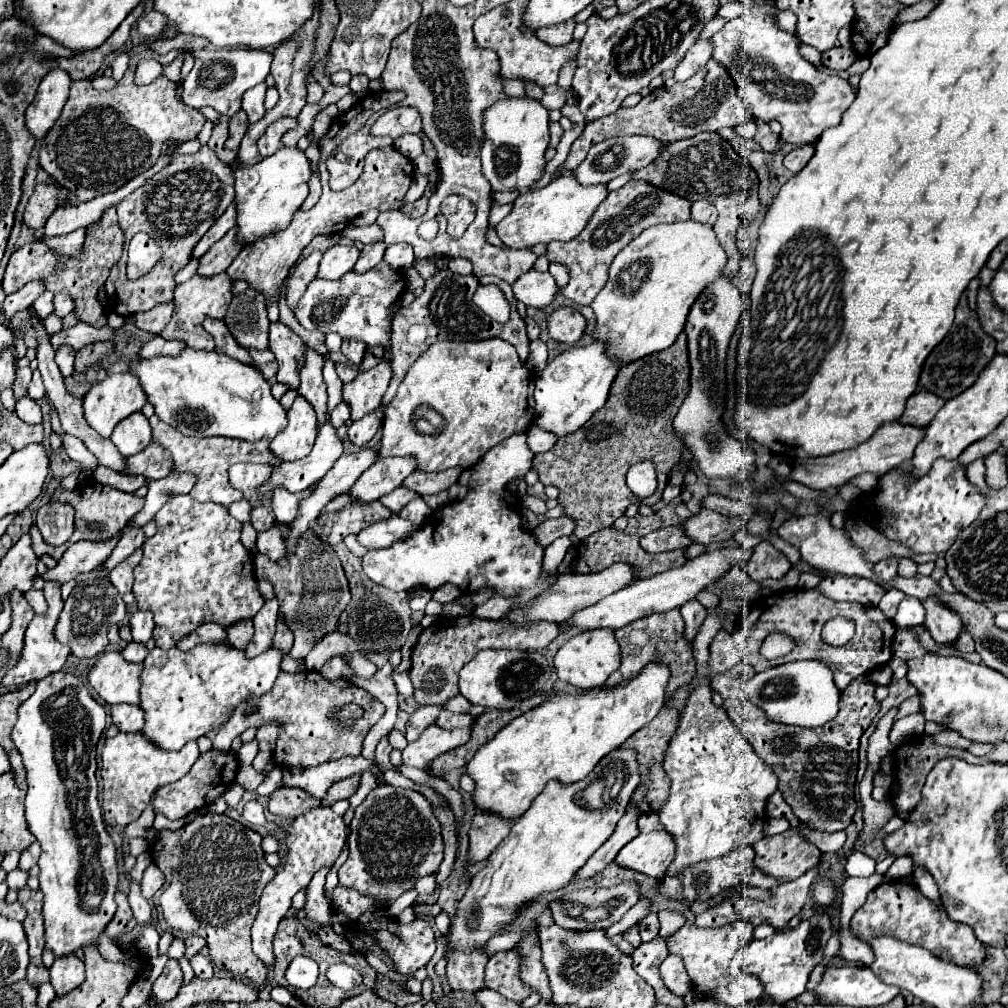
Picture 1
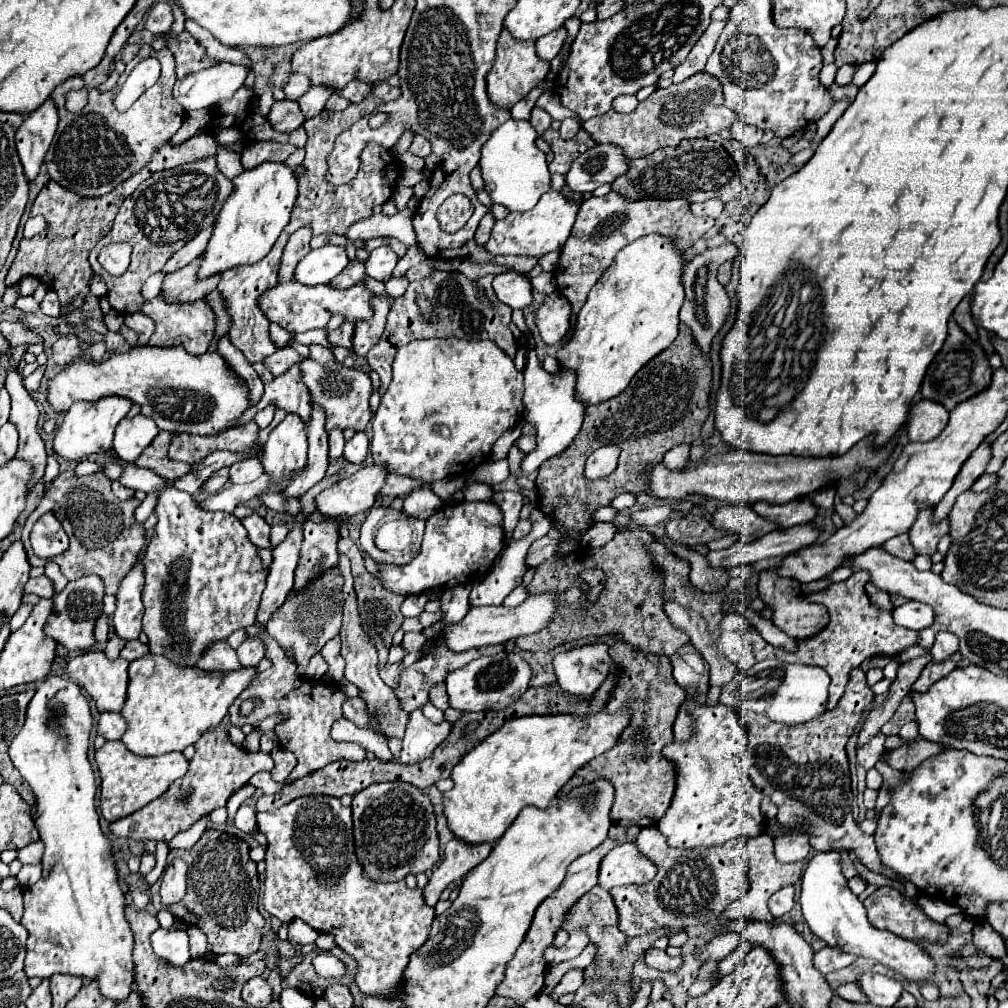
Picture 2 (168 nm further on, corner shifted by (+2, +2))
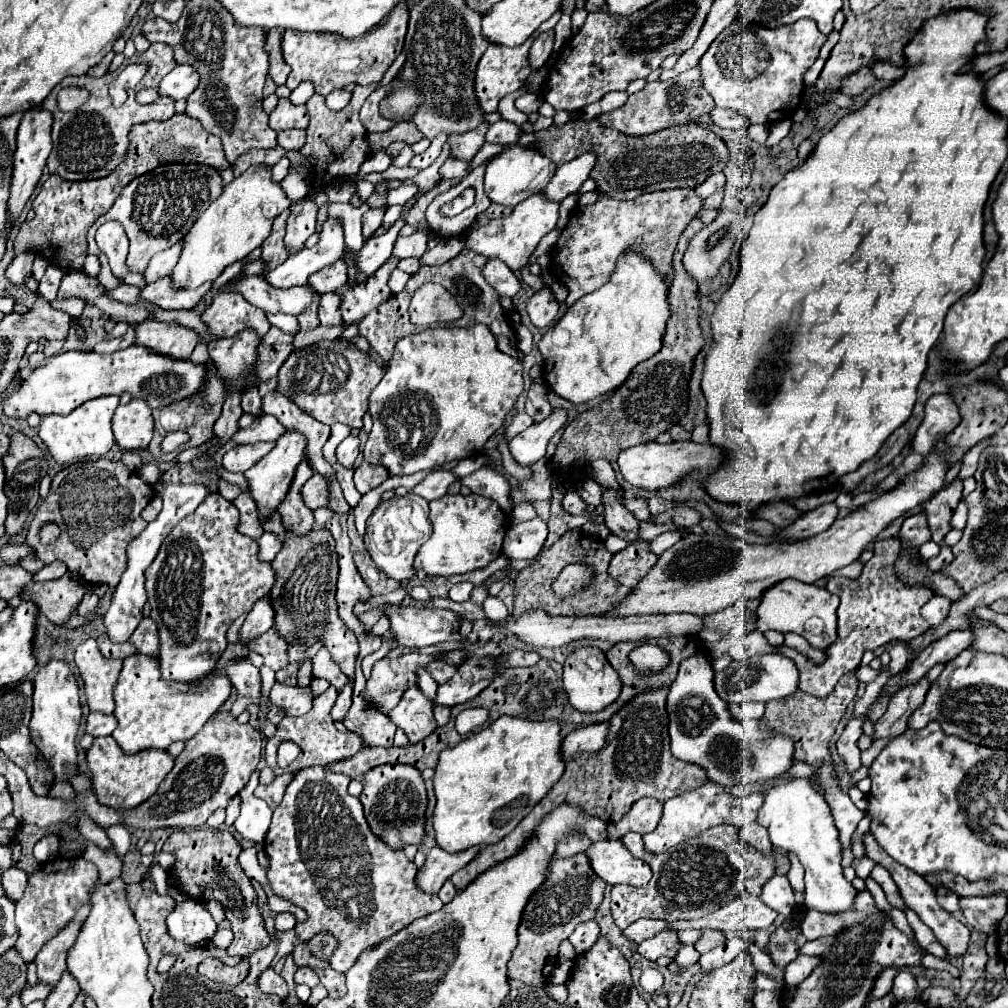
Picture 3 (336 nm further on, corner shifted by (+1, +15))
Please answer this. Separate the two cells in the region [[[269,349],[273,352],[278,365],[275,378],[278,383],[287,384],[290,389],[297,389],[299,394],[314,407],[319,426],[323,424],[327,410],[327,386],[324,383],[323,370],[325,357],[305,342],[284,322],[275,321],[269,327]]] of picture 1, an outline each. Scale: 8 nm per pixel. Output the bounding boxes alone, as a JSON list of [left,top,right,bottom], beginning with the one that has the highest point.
[[269,321,305,389],[297,345,327,426]]

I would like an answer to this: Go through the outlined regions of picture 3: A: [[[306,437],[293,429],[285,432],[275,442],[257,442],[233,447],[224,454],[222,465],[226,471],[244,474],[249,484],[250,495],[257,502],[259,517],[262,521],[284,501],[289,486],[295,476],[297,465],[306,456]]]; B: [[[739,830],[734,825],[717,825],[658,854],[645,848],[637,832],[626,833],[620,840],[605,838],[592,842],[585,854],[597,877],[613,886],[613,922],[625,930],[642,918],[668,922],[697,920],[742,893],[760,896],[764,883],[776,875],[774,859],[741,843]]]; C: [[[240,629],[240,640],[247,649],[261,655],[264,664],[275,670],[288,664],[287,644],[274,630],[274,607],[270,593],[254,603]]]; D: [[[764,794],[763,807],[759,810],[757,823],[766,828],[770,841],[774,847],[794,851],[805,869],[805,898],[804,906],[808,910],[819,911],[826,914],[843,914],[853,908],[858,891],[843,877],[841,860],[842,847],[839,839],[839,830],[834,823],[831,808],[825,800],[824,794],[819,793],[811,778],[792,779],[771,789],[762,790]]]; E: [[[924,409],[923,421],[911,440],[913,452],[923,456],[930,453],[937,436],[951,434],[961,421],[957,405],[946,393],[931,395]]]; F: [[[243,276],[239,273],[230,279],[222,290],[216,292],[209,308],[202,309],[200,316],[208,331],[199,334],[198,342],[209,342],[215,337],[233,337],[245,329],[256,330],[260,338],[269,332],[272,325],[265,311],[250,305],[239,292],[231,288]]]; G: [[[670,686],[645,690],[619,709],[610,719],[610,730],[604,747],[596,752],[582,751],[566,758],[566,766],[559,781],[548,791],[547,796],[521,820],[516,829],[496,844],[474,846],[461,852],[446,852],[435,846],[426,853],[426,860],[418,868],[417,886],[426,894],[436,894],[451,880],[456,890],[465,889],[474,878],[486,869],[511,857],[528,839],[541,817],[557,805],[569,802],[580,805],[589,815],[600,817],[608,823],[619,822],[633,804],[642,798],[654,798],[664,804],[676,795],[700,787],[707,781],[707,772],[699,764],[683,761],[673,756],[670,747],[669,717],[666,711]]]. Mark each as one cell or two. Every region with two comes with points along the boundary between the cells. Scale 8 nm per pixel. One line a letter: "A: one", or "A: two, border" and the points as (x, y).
A: two, border (274, 442), (273, 446), (244, 474)
B: two, border (619, 840), (648, 866), (651, 877), (645, 885), (618, 883), (613, 886)
C: two, border (273, 627), (271, 626), (259, 636), (245, 643)
D: one
E: one
F: one
G: two, border (483, 847), (459, 868), (450, 879)

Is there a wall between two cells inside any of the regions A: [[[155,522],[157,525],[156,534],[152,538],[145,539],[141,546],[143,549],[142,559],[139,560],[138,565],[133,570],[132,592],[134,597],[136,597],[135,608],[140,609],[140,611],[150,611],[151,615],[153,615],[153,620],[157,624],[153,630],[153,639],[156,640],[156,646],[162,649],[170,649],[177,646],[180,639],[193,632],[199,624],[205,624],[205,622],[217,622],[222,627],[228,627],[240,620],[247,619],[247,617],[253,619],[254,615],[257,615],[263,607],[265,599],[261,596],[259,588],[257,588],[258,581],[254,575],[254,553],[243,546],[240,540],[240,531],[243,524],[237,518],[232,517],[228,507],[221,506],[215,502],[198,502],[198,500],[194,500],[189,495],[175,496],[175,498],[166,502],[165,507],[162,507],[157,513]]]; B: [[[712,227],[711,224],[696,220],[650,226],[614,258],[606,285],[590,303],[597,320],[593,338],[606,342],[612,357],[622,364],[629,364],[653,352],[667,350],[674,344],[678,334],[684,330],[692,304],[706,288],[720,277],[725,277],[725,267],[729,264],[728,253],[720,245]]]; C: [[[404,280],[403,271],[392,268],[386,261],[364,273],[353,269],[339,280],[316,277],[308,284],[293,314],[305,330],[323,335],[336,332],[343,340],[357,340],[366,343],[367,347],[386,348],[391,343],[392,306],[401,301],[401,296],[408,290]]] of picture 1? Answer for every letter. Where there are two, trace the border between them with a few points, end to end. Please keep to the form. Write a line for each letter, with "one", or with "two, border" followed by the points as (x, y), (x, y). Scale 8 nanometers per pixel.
A: one
B: one
C: one

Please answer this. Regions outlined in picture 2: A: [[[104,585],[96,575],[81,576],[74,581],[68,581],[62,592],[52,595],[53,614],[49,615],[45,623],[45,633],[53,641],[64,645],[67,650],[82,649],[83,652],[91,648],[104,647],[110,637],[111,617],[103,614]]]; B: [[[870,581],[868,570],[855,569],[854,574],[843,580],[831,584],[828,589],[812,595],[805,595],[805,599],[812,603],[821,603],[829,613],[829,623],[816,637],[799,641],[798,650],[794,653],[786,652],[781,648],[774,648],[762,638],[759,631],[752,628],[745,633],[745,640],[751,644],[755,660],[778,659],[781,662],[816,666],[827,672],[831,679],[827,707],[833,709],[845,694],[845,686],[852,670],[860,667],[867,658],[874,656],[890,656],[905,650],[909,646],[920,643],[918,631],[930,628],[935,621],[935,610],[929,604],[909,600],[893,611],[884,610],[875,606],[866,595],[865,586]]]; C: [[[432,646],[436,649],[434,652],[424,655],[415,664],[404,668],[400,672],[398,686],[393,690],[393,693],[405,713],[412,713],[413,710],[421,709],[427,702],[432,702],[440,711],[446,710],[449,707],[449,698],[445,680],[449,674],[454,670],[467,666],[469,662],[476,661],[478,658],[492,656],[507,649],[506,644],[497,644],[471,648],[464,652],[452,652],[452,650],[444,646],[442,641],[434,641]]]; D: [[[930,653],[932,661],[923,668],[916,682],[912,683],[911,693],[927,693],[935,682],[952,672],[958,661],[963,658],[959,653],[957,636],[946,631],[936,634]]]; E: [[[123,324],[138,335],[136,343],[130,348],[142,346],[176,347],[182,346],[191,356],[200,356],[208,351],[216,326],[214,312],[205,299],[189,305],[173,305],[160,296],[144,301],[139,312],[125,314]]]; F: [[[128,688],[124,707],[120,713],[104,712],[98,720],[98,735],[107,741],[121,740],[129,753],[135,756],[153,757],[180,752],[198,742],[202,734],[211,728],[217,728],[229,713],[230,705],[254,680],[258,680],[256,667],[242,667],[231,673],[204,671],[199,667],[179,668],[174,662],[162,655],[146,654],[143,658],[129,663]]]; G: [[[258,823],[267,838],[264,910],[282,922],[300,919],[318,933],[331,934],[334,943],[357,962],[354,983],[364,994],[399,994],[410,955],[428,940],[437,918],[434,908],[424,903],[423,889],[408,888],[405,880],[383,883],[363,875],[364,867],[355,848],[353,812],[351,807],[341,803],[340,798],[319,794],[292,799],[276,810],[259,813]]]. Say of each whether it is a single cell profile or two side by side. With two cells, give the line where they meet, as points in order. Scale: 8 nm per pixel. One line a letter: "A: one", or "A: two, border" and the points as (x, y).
A: two, border (102, 612), (95, 619), (93, 625), (93, 637), (96, 645)
B: two, border (893, 611), (892, 617), (900, 625), (917, 631)
C: two, border (444, 683), (436, 683), (428, 690), (429, 701)
D: two, border (958, 653), (954, 653), (947, 660), (931, 662)
E: two, border (138, 312), (147, 315), (154, 327), (147, 344)
F: two, border (119, 713), (126, 727), (121, 739)
G: one

